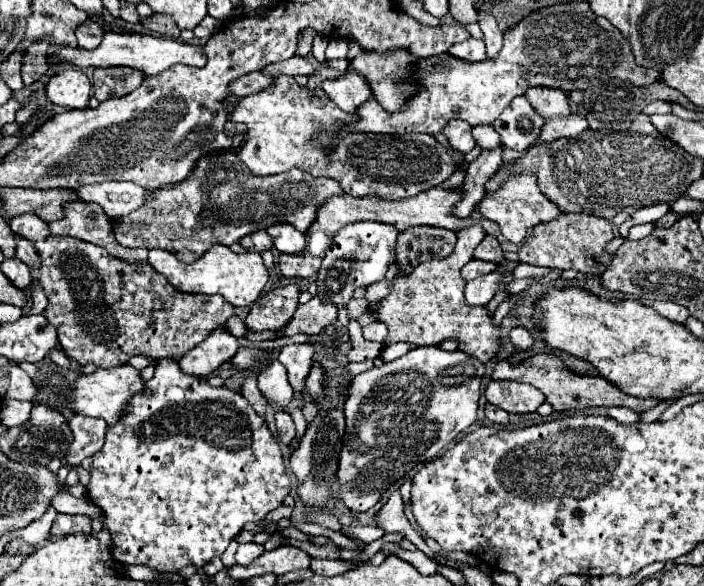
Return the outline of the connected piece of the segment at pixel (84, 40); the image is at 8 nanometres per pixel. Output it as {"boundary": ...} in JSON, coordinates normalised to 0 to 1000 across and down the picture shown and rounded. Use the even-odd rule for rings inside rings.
{"boundary":[[[134,34],[116,38],[108,51],[111,78],[119,82],[119,85],[134,85],[145,72],[145,61],[148,61],[148,48]]]}

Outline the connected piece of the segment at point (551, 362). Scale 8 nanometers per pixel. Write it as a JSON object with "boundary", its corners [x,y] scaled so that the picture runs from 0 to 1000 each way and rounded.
{"boundary":[[[761,604],[761,608],[753,608],[750,614],[744,614],[741,621],[736,621],[736,625],[724,621],[722,614],[713,614],[713,618],[705,621],[699,645],[702,648],[744,652],[744,655],[764,662],[776,676],[776,686],[784,689],[787,703],[827,700],[827,696],[838,696],[838,693],[861,693],[861,696],[886,693],[886,696],[895,696],[901,703],[918,703],[918,700],[923,700],[935,689],[935,683],[926,683],[926,679],[912,683],[912,679],[898,679],[898,676],[884,672],[872,655],[866,655],[855,642],[821,642],[821,638],[810,635],[801,625],[801,618],[795,611],[790,611],[787,604]]]}

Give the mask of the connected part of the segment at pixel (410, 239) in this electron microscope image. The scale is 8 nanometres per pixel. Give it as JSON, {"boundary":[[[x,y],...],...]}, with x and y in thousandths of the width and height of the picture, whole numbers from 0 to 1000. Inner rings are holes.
{"boundary":[[[594,386],[568,396],[565,403],[565,451],[568,457],[591,457],[594,451],[616,440],[634,440],[648,420],[648,399],[631,389]]]}

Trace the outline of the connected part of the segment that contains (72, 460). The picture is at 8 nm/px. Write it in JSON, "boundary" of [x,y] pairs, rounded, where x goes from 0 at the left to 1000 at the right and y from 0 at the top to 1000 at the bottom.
{"boundary":[[[105,706],[99,717],[99,734],[105,741],[105,751],[94,771],[94,788],[102,795],[116,792],[119,782],[131,778],[139,771],[148,758],[148,741],[151,741],[151,720],[139,713],[122,713]]]}

